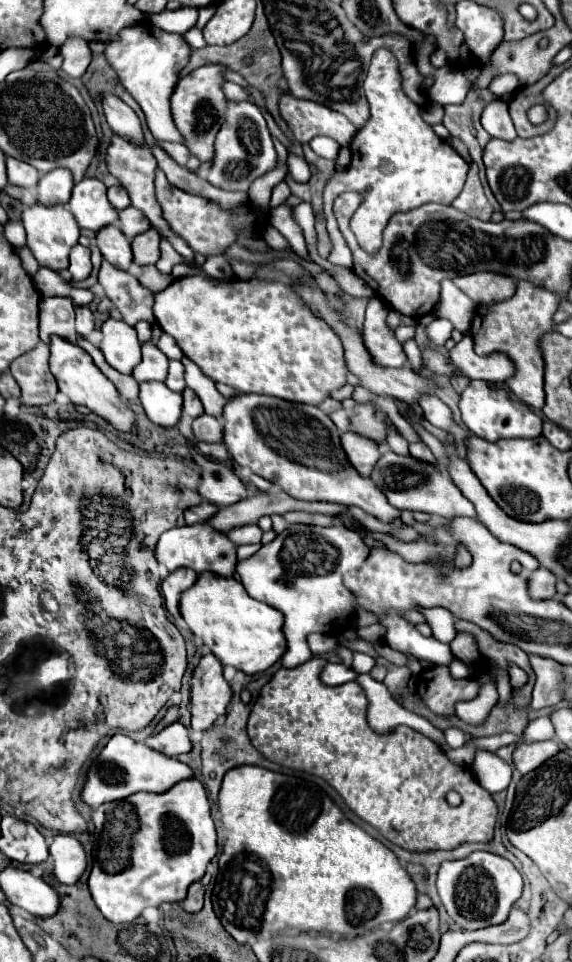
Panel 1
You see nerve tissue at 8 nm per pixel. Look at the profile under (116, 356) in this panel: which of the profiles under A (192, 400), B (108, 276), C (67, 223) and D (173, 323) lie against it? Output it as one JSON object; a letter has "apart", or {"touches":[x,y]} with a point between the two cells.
{"A":"apart","B":{"touches":[127,323]},"C":"apart","D":"apart"}

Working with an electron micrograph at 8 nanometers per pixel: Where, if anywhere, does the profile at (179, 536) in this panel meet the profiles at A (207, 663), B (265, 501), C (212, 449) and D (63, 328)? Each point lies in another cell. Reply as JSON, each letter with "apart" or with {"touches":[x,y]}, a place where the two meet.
{"A":"apart","B":{"touches":[215,528]},"C":"apart","D":"apart"}

